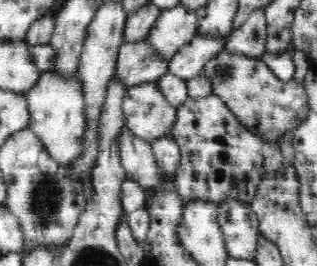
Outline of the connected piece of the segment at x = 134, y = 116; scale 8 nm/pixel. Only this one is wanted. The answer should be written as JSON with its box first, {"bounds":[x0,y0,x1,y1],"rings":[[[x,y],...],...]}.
{"bounds":[122,82,177,144],"rings":[[[155,82],[129,87],[122,111],[131,135],[150,144],[160,137],[169,137],[177,121],[177,106],[170,105]]]}

